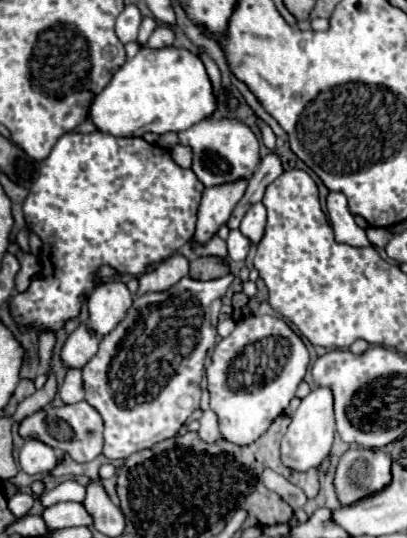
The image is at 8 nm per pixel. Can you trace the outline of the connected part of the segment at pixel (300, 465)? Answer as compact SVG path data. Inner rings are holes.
M313 389L305 399L301 399L299 409L295 411L289 429L281 441L281 461L291 471L309 471L329 455L335 435L335 417L331 405L329 389Z

